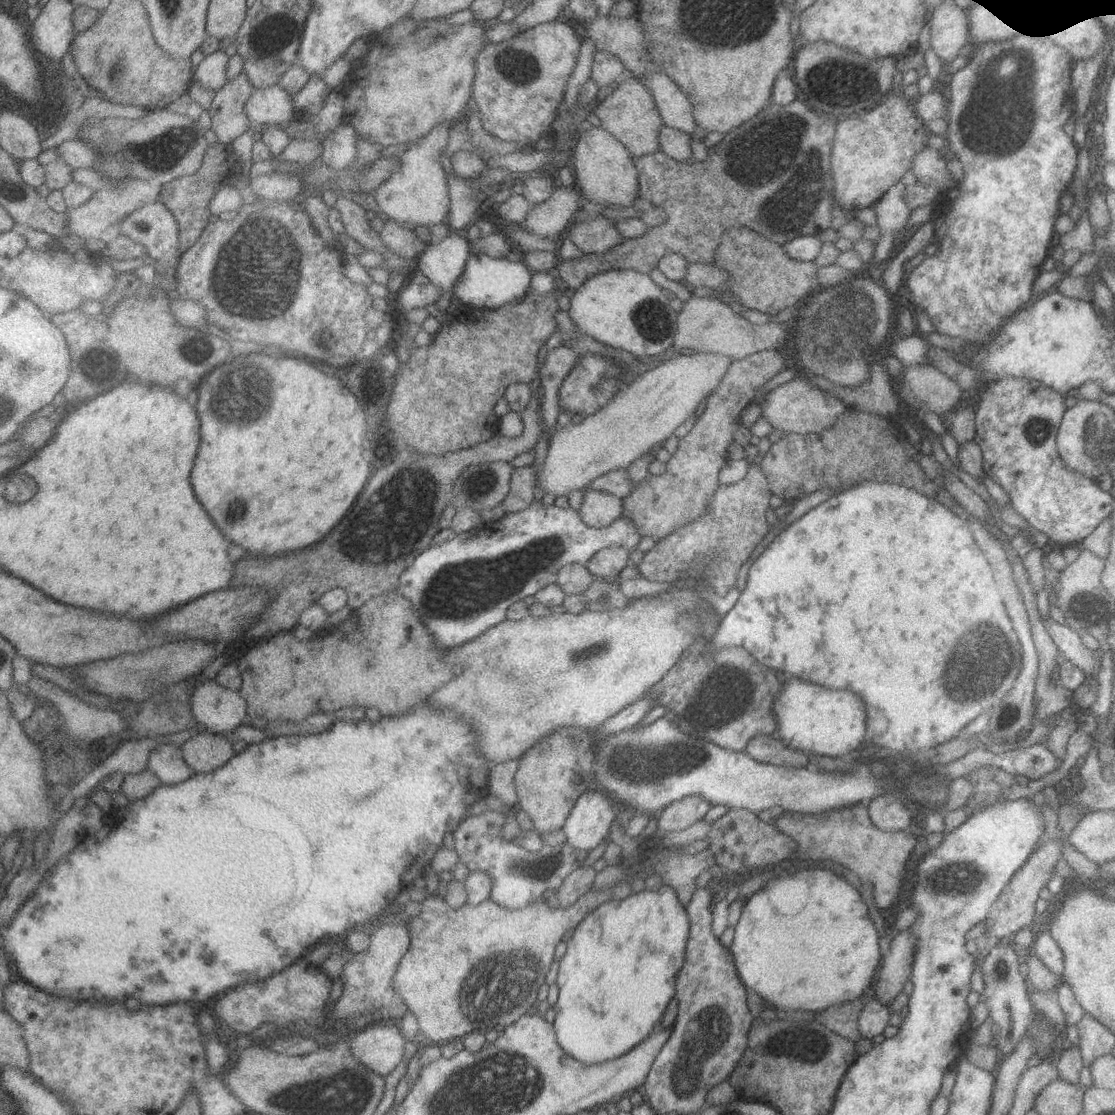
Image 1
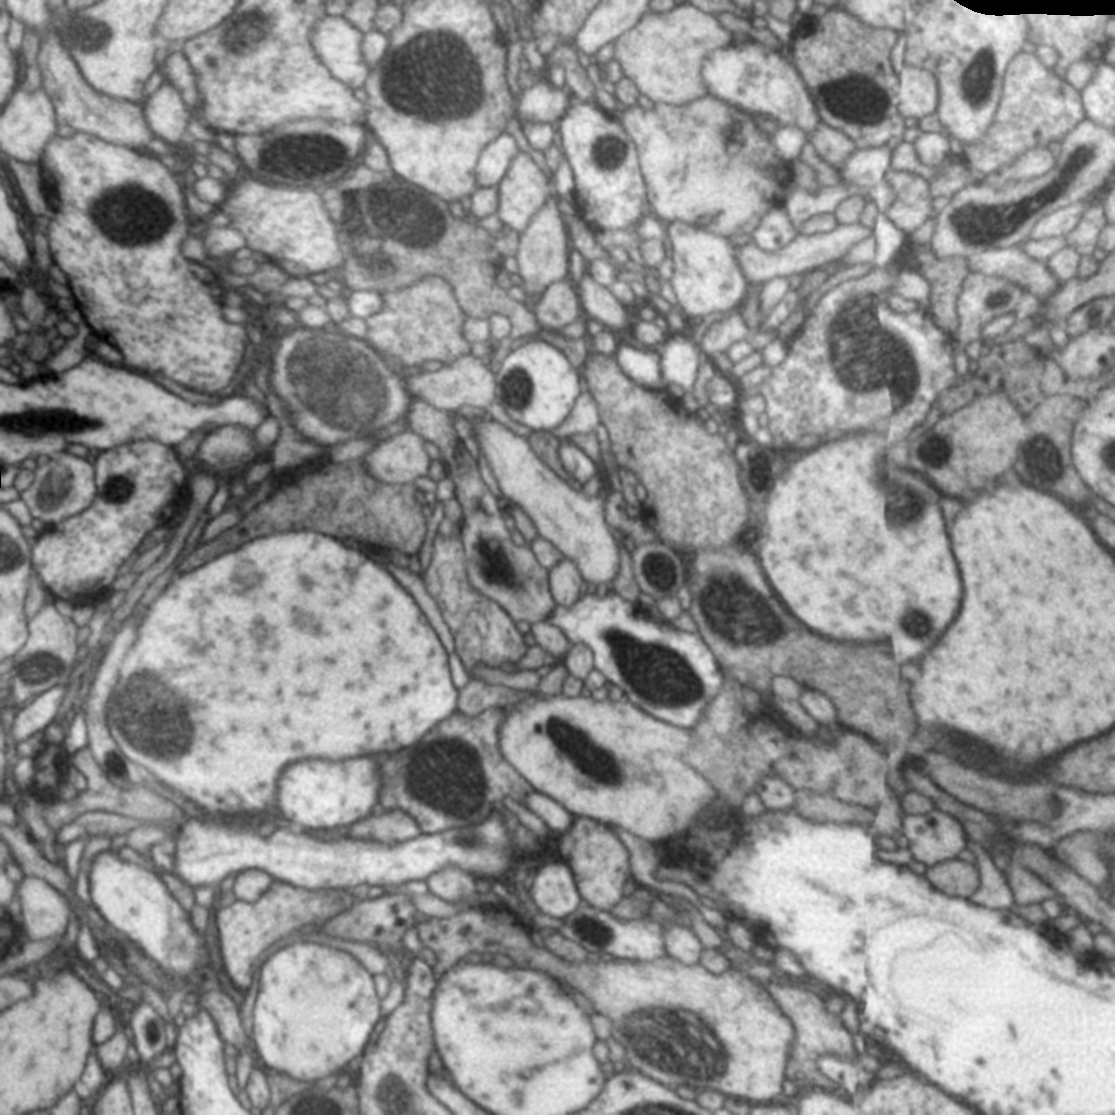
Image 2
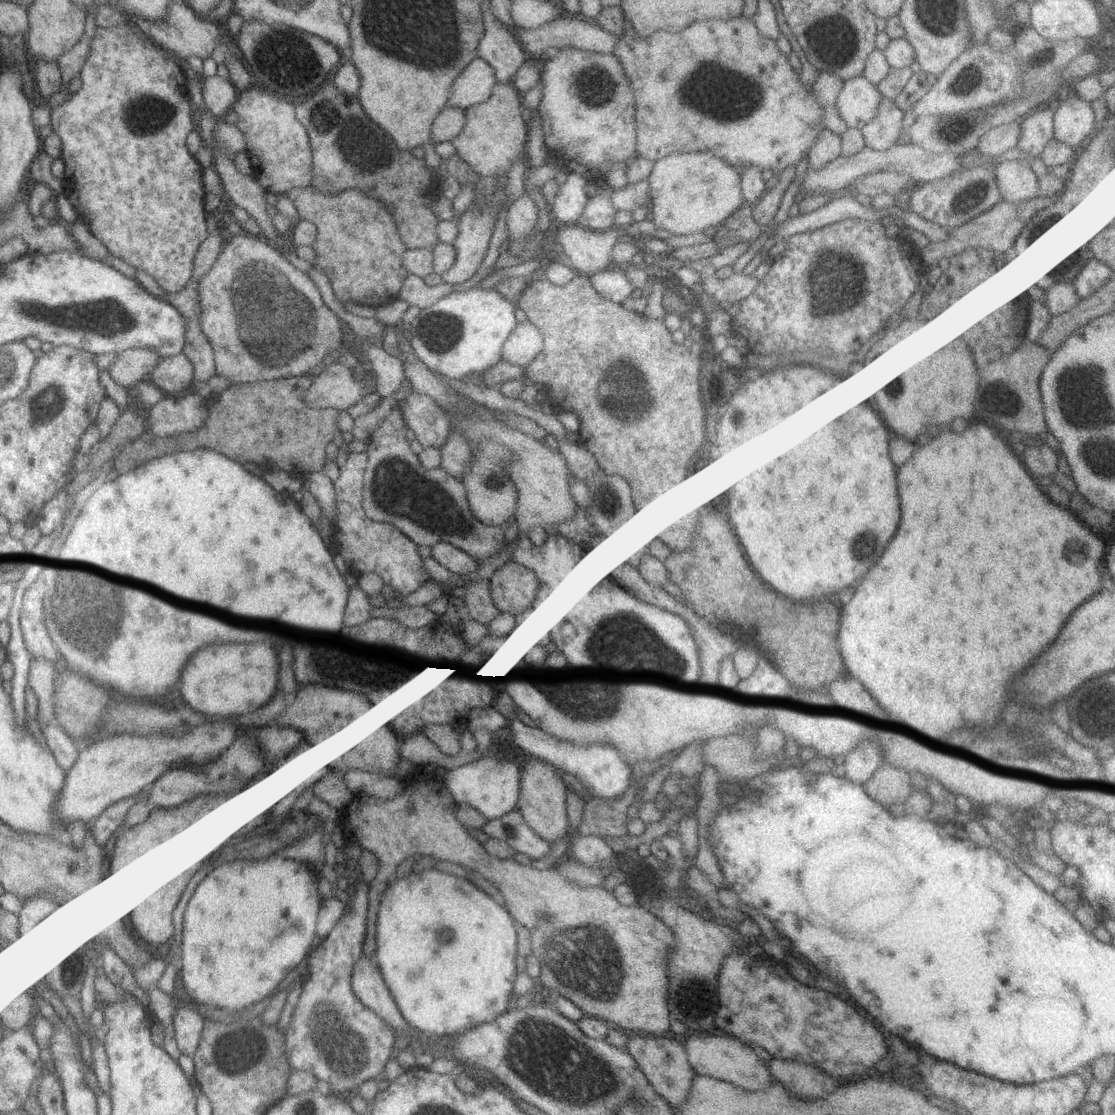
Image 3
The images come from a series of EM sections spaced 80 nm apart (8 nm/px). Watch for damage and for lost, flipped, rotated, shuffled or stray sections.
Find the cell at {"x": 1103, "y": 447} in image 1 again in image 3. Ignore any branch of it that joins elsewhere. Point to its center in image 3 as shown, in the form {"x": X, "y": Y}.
{"x": 3, "y": 374}

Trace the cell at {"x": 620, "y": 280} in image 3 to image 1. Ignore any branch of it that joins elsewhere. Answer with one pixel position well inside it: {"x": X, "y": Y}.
{"x": 442, "y": 264}

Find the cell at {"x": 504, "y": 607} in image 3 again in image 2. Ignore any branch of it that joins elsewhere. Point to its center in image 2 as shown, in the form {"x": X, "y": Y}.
{"x": 579, "y": 661}

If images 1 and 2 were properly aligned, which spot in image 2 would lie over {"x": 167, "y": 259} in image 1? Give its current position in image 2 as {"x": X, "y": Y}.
{"x": 964, "y": 341}

